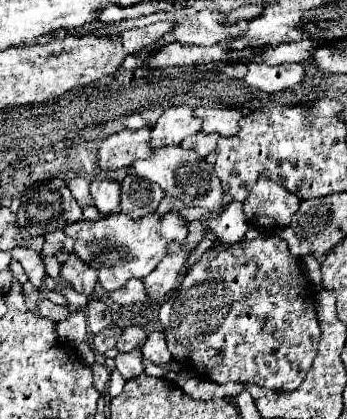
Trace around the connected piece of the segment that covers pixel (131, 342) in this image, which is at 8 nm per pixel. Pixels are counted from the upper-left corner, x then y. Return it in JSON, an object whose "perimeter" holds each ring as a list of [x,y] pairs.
{"perimeter":[[[126,326],[116,348],[118,348],[118,352],[130,352],[130,350],[142,346],[142,342],[146,342],[146,332],[140,326]]]}

